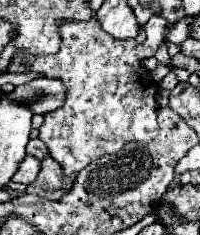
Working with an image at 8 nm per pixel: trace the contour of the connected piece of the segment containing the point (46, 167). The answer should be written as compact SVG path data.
M45 156L41 162L41 172L37 180L27 186L27 192L49 200L57 200L63 192L67 192L73 186L73 182L73 176L65 176L61 166L55 160L51 160L51 156Z

